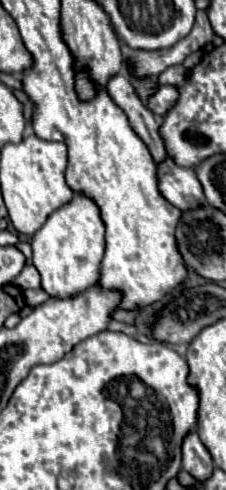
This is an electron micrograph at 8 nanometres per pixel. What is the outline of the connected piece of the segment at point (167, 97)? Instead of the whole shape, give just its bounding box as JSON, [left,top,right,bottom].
[148,86,180,116]

